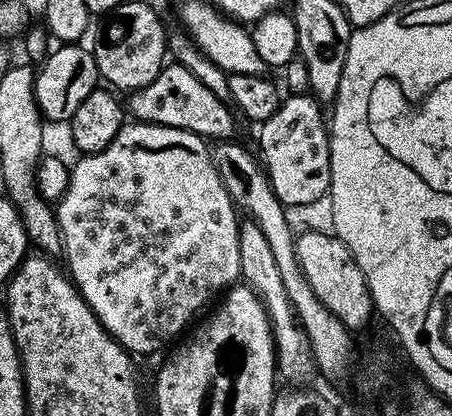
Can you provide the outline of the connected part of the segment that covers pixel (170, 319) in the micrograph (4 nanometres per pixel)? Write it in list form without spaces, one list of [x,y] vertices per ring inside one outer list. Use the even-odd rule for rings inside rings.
[[[134,121],[132,124],[122,126],[119,136],[115,136],[115,140],[111,140],[111,144],[107,144],[103,152],[87,154],[78,159],[77,163],[72,163],[69,171],[69,186],[55,206],[67,273],[72,278],[77,291],[85,297],[95,316],[103,323],[105,330],[121,346],[135,356],[155,352],[181,333],[213,297],[216,299],[222,292],[228,291],[241,278],[239,232],[237,231],[239,211],[234,206],[227,188],[223,188],[223,180],[219,180],[210,143],[200,138],[198,134],[186,130],[170,126],[155,126],[151,122]]]

